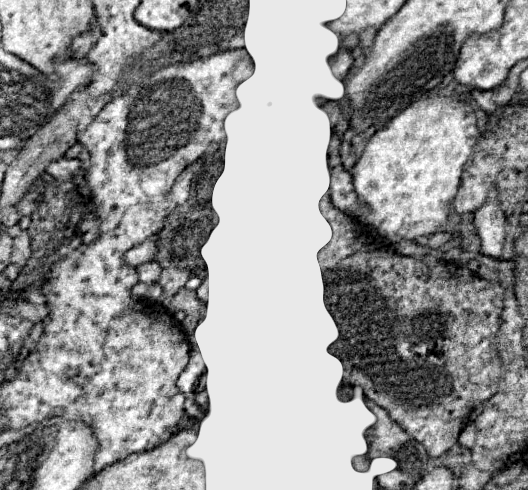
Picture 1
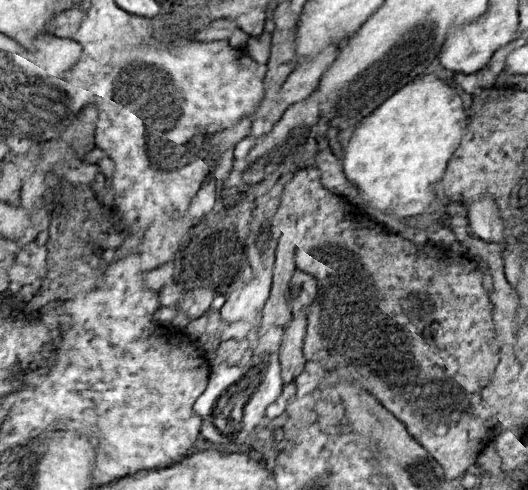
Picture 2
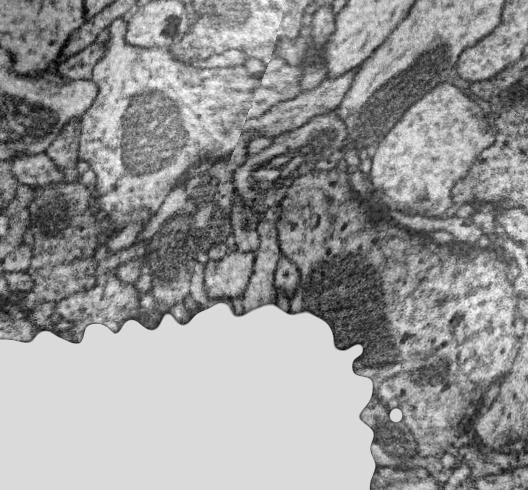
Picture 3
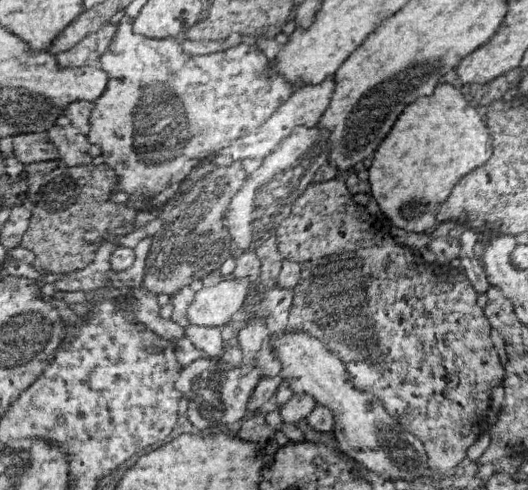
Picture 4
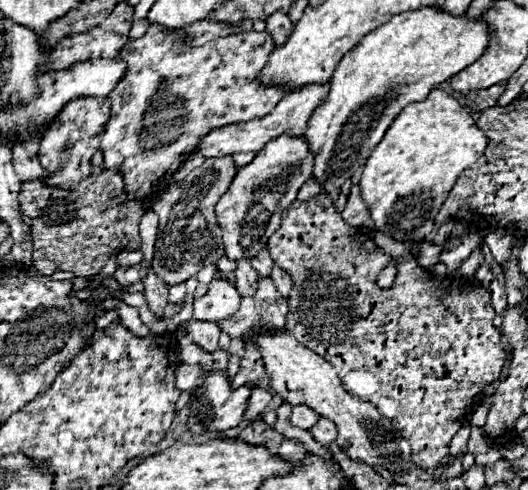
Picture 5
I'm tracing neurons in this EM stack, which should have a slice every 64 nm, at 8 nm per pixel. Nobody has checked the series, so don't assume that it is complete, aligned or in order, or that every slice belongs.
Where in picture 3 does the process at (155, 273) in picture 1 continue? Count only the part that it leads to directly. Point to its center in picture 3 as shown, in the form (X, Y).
(145, 283)

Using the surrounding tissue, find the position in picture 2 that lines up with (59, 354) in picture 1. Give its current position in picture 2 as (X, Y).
(69, 369)

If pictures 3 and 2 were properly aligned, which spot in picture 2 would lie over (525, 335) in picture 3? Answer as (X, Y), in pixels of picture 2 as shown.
(505, 346)

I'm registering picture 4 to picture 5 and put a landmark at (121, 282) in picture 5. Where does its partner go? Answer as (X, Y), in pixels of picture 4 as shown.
(107, 285)

